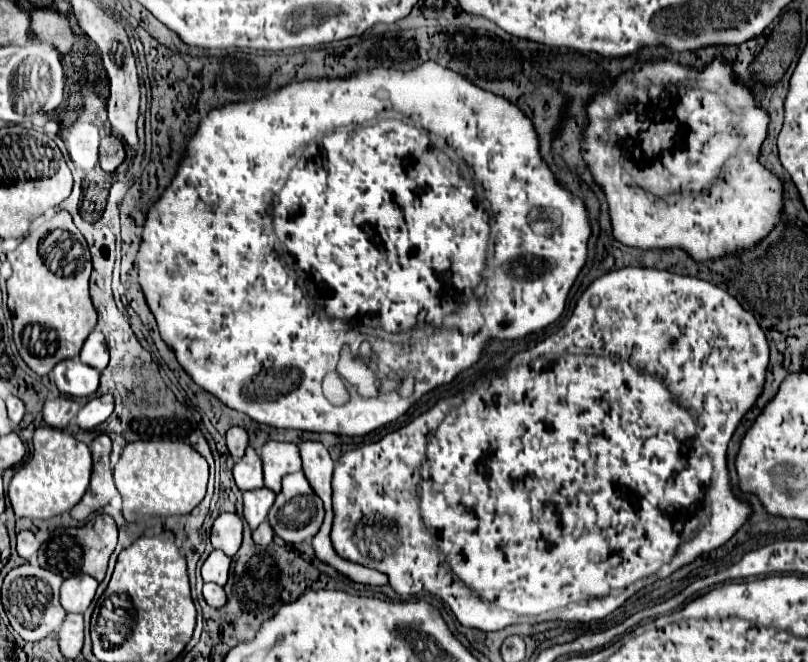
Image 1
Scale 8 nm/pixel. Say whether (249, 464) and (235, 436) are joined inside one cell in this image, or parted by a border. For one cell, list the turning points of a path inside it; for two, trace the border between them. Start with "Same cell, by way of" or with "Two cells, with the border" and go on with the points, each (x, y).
Two cells, with the border (232, 463), (240, 461), (240, 459), (242, 459), (242, 457), (245, 455), (245, 450), (251, 444)

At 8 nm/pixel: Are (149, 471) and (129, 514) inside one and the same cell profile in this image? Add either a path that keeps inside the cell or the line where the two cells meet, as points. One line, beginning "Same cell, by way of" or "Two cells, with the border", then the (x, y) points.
Same cell, by way of (136, 500)

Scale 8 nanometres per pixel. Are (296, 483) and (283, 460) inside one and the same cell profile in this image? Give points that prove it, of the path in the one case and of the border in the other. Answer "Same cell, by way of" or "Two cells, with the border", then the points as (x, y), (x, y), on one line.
Two cells, with the border (277, 494), (280, 493), (280, 491), (282, 490), (282, 481), (285, 476), (303, 470)

